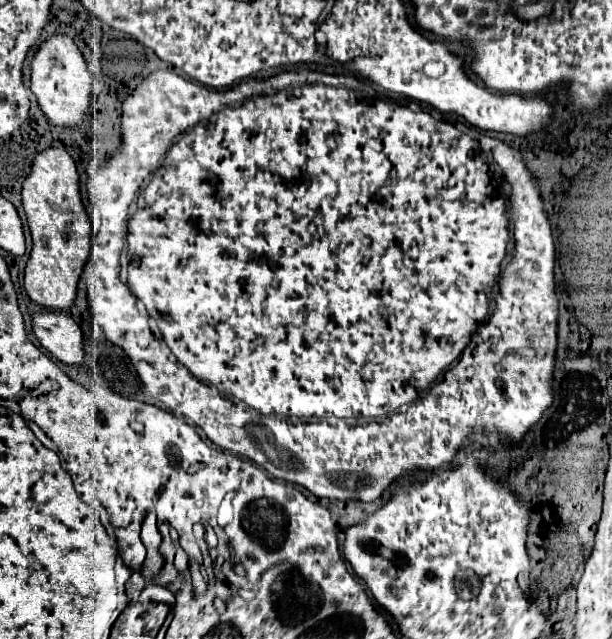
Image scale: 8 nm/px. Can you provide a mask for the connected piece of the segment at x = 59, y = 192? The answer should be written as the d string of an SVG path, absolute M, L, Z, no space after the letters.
M50 147L50 149L40 151L34 157L30 175L22 183L22 205L24 205L24 213L26 213L30 235L32 235L32 253L26 263L26 271L24 271L24 289L34 303L48 307L48 309L54 309L54 311L66 311L68 307L72 307L72 303L76 299L78 277L80 277L82 267L84 267L88 253L90 253L92 225L90 225L88 213L82 205L76 163L64 149Z

